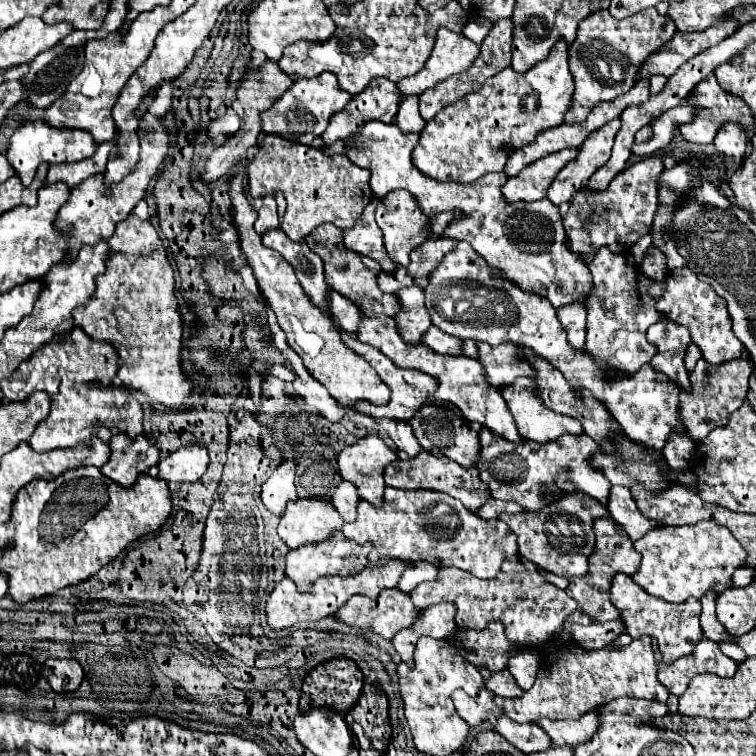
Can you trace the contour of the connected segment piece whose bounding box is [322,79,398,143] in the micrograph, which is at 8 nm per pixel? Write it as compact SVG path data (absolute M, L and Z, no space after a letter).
M374 79L370 85L352 97L340 113L334 113L330 117L328 129L322 133L324 143L332 143L344 137L350 137L360 129L360 125L374 119L380 119L384 123L392 123L396 117L396 85L388 79Z

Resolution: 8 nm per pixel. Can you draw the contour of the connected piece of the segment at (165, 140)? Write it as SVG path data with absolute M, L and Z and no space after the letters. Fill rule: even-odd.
M146 111L144 117L140 119L138 139L140 139L140 161L128 177L124 177L120 183L104 185L102 173L96 173L96 177L88 177L88 181L82 181L80 185L76 185L76 189L72 189L66 205L62 205L62 209L58 211L56 225L68 233L68 251L72 255L82 245L94 245L94 243L98 243L102 239L110 239L114 235L116 225L130 215L130 211L136 207L136 203L140 199L144 199L150 179L158 173L158 167L162 165L162 161L168 155L168 149L172 147L170 131L162 123L162 119L152 115L150 111Z

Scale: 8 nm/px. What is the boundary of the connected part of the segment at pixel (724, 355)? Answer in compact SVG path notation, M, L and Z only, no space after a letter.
M676 269L676 273L668 273L664 297L658 299L656 309L666 313L668 319L676 321L678 325L688 327L692 341L700 347L702 357L708 363L720 365L724 361L740 357L744 345L732 333L732 321L730 321L724 299L718 297L708 283L698 281L698 277L690 269Z

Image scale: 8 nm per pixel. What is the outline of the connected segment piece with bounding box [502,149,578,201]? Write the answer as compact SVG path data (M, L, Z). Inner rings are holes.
M564 149L558 153L550 153L526 169L522 169L516 177L510 177L502 187L502 195L508 201L538 201L548 193L548 185L560 173L560 169L578 155L578 149Z

